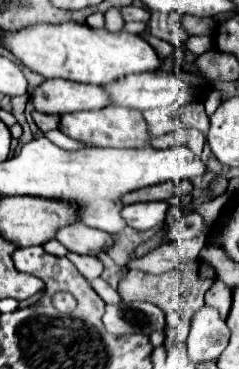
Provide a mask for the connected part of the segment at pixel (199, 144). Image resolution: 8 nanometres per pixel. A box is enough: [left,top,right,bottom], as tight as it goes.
[152,130,206,156]

